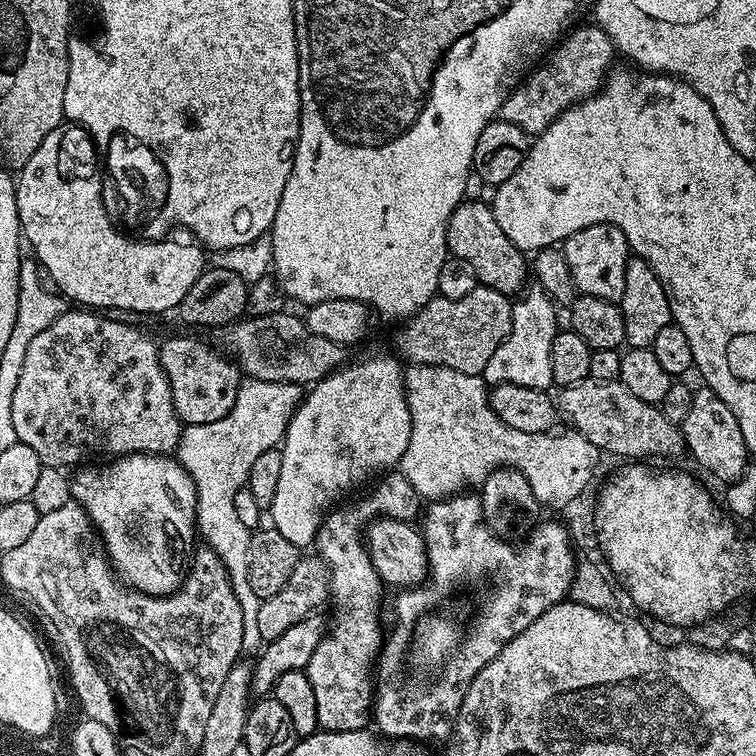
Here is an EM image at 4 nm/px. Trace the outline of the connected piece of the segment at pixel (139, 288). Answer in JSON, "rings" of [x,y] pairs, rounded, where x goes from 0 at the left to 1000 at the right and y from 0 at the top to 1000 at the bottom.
{"rings":[[[86,161],[78,169],[66,172],[66,177],[61,177],[61,183],[56,183],[56,193],[50,193],[50,198],[45,198],[45,205],[40,208],[40,214],[34,214],[34,220],[28,222],[20,234],[21,271],[24,272],[26,304],[36,327],[37,323],[42,327],[44,335],[41,333],[41,337],[45,340],[49,351],[61,361],[62,369],[71,377],[73,385],[83,392],[86,398],[95,401],[97,397],[101,401],[97,403],[110,405],[116,410],[148,410],[143,407],[155,407],[159,411],[155,414],[159,415],[169,415],[164,413],[222,413],[226,407],[228,411],[237,409],[241,394],[246,394],[246,384],[251,384],[251,378],[257,378],[257,373],[262,373],[262,368],[270,361],[272,353],[271,329],[259,320],[253,320],[254,323],[237,323],[233,317],[222,317],[224,315],[173,317],[172,313],[163,312],[148,298],[148,291],[143,287],[143,275],[138,271],[138,243],[132,239],[135,217],[134,213],[132,217],[127,213],[127,200],[130,200],[130,192],[112,169],[106,168],[103,164]]]}

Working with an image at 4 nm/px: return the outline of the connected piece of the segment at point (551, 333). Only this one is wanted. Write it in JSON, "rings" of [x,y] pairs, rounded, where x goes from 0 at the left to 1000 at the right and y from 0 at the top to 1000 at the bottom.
{"rings":[[[713,380],[701,381],[689,385],[681,393],[675,442],[669,442],[664,458],[659,458],[659,463],[653,463],[653,470],[648,472],[648,479],[643,479],[643,489],[638,495],[642,509],[684,508],[721,516],[731,512],[728,458],[733,458],[733,447],[738,438],[735,430],[738,407],[722,388],[714,385]]]}

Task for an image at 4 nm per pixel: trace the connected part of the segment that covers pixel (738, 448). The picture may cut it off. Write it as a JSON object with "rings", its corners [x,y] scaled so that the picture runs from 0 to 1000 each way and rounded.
{"rings":[[[935,511],[917,517],[913,542],[902,557],[902,570],[909,602],[915,602],[922,616],[933,619],[944,634],[970,638],[991,618],[992,599],[976,569],[976,553],[966,548],[966,537],[960,537],[960,532],[955,532],[955,526]]]}

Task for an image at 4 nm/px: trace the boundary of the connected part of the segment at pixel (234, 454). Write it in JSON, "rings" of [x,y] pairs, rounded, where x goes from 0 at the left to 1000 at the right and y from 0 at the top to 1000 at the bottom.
{"rings":[[[319,501],[315,526],[310,526],[304,548],[299,548],[299,553],[288,553],[288,558],[247,562],[238,573],[238,589],[230,599],[259,644],[263,708],[265,704],[270,708],[269,718],[296,745],[310,786],[320,802],[320,854],[328,865],[343,864],[347,857],[341,839],[341,802],[345,795],[331,776],[325,754],[325,733],[331,728],[333,704],[315,685],[310,653],[327,642],[331,616],[336,616],[336,610],[374,583],[380,563],[403,520],[398,509],[384,505]]]}

